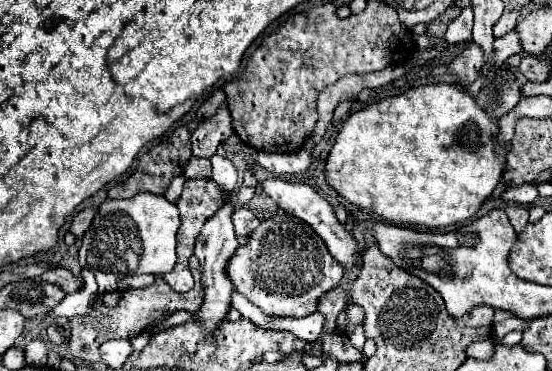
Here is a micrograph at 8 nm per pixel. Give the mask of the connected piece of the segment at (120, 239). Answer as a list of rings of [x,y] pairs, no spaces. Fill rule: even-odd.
[[[143,192],[131,200],[105,200],[93,218],[93,226],[81,238],[79,264],[95,274],[101,294],[117,290],[117,282],[125,276],[169,272],[177,260],[175,234],[179,224],[177,206],[165,196]]]

